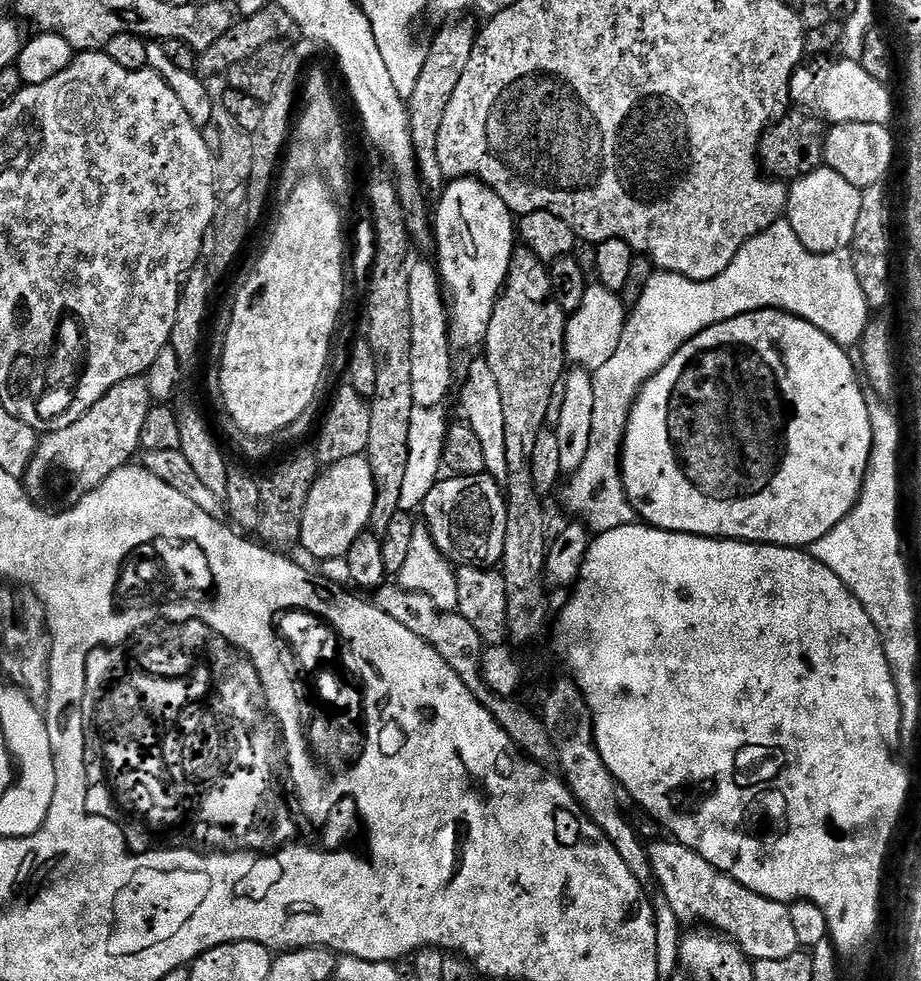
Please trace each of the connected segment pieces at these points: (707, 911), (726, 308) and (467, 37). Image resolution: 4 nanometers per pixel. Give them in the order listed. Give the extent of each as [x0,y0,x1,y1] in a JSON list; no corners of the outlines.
[[665,844,801,962],[564,218,870,535],[407,18,477,189]]

